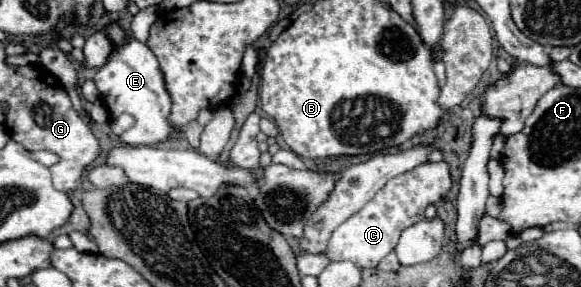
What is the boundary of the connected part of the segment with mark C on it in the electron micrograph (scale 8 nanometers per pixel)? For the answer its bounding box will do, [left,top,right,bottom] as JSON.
[325,161,453,267]

